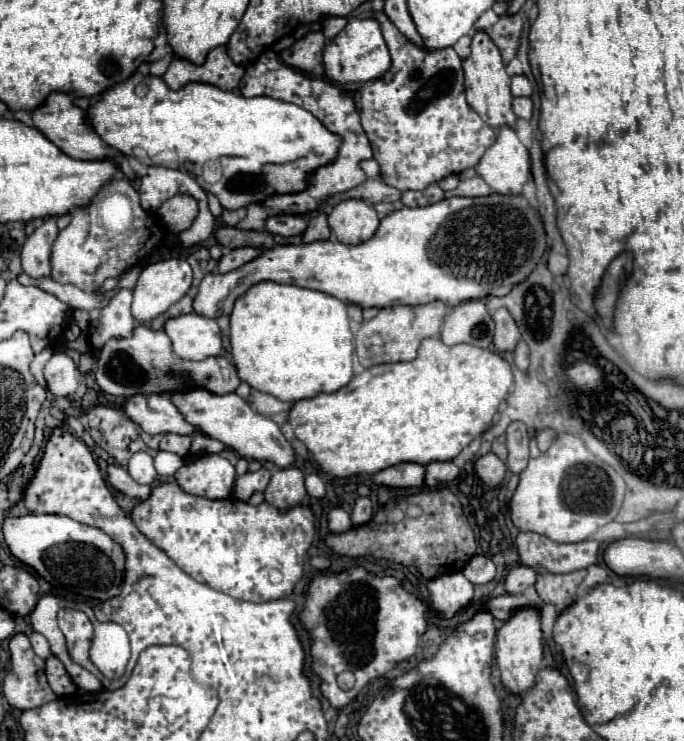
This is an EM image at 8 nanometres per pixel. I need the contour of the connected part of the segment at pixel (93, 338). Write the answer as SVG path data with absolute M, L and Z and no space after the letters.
M121 288L107 306L101 308L101 316L89 330L89 342L93 350L101 350L109 338L131 336L135 328L135 318L131 316L133 292Z

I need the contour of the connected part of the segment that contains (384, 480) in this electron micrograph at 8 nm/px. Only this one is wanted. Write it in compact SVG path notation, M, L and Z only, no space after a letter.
M397 464L373 474L371 480L391 488L421 488L425 480L425 468L421 464Z

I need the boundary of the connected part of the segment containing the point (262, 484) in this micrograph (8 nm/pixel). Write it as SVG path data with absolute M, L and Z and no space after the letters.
M261 468L257 472L247 472L237 478L237 488L235 488L235 498L239 500L249 500L253 492L263 492L271 480L271 472L267 468Z

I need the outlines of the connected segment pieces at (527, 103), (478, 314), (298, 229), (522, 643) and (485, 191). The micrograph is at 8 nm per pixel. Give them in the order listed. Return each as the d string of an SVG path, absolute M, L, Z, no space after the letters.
M513 98L513 112L517 118L531 120L531 114L533 114L531 98Z
M469 300L455 306L443 322L443 342L447 346L473 344L489 348L493 340L493 318L481 300Z
M277 214L265 220L265 230L271 234L279 234L279 236L301 236L307 228L307 220L303 218L295 218L295 216L287 216L287 214Z
M535 608L517 610L497 632L495 660L497 660L497 668L501 674L501 682L511 694L521 694L521 692L533 688L533 684L535 684L539 664L543 658L543 632L539 628L539 622L541 622L539 610L535 610Z
M481 176L461 180L455 190L445 192L447 198L451 198L451 196L471 196L471 198L479 198L479 196L489 196L489 194L491 194L491 188L485 184L485 180L481 180Z

